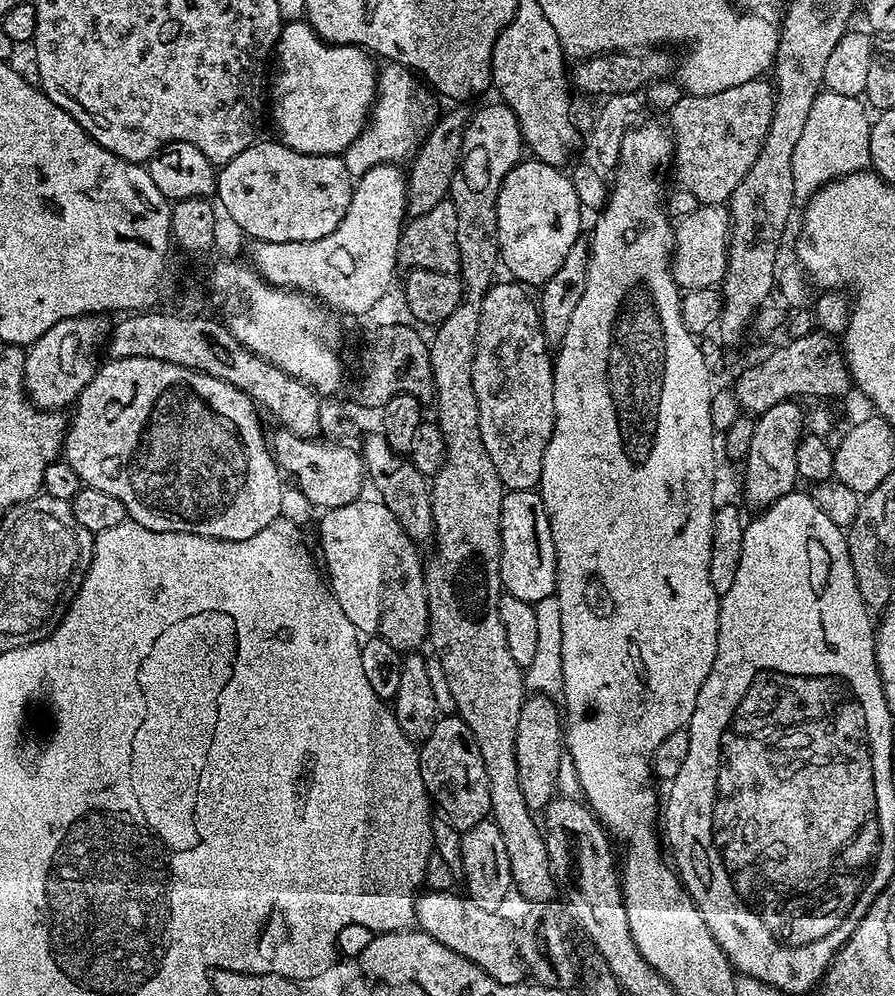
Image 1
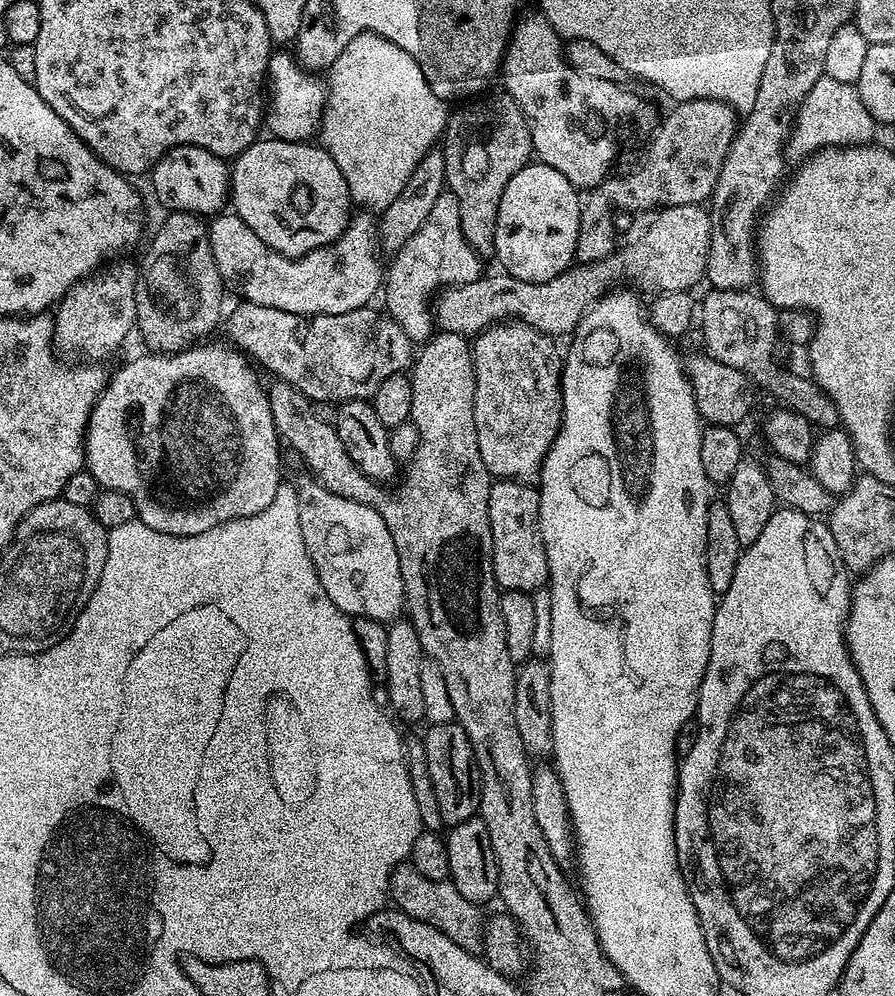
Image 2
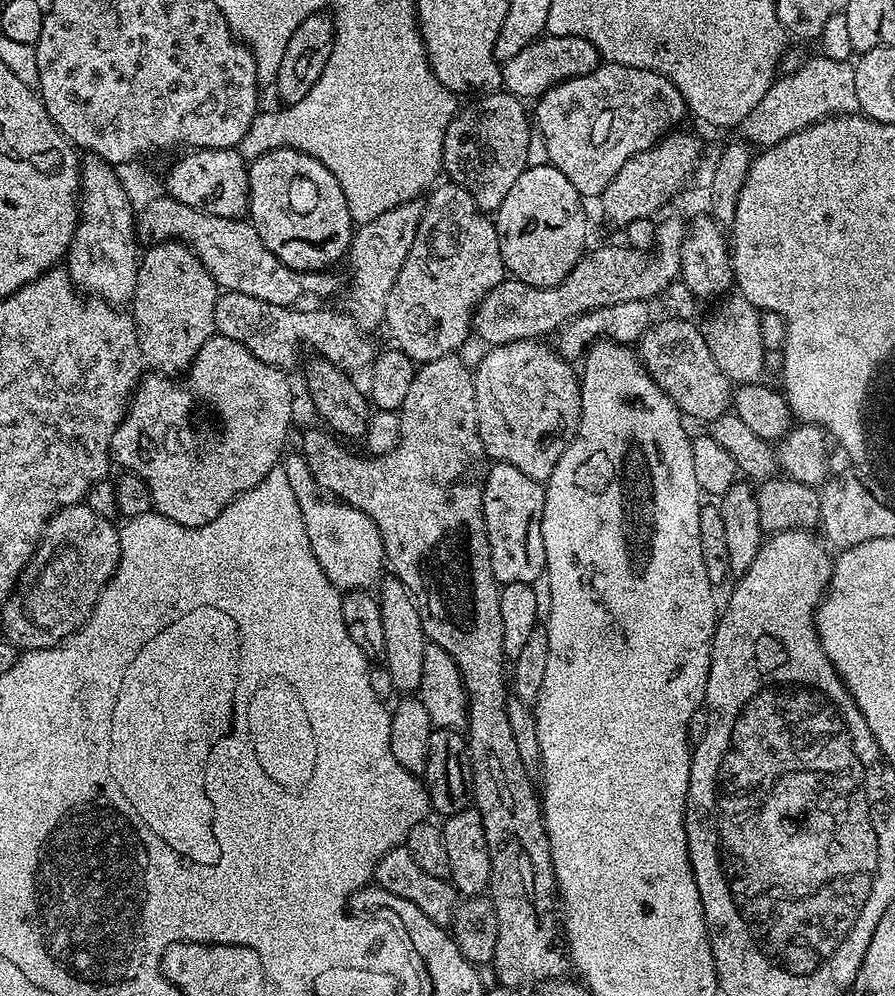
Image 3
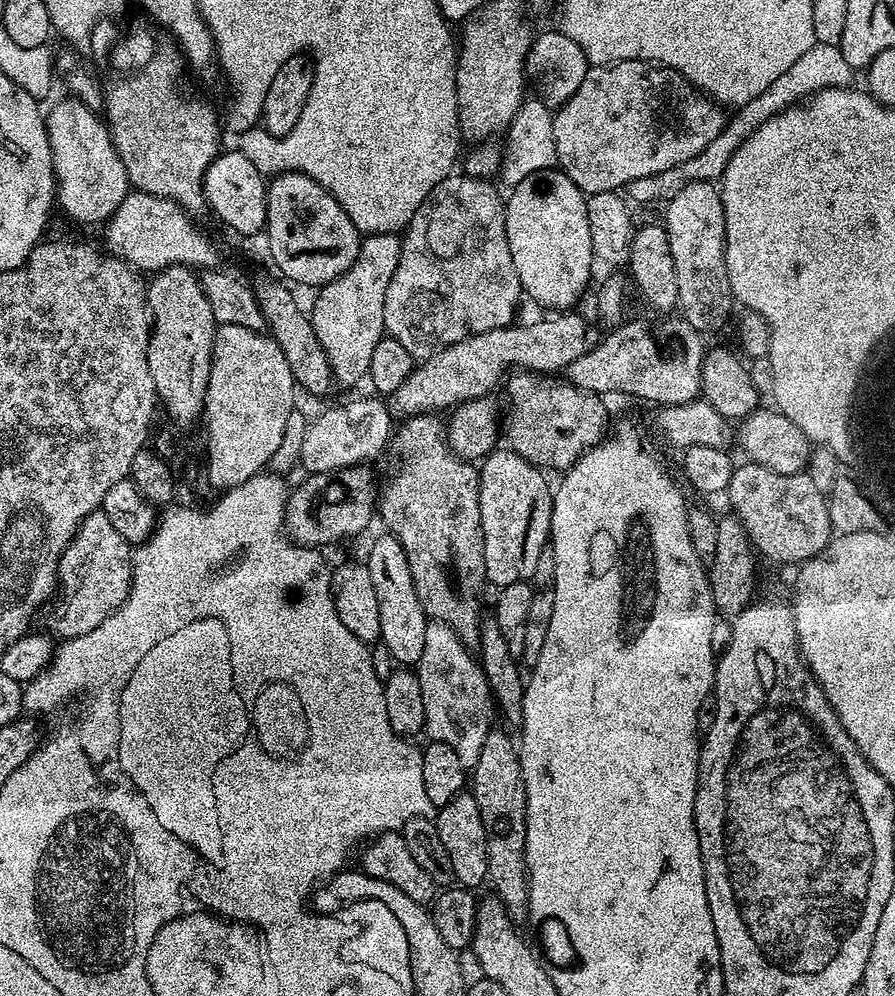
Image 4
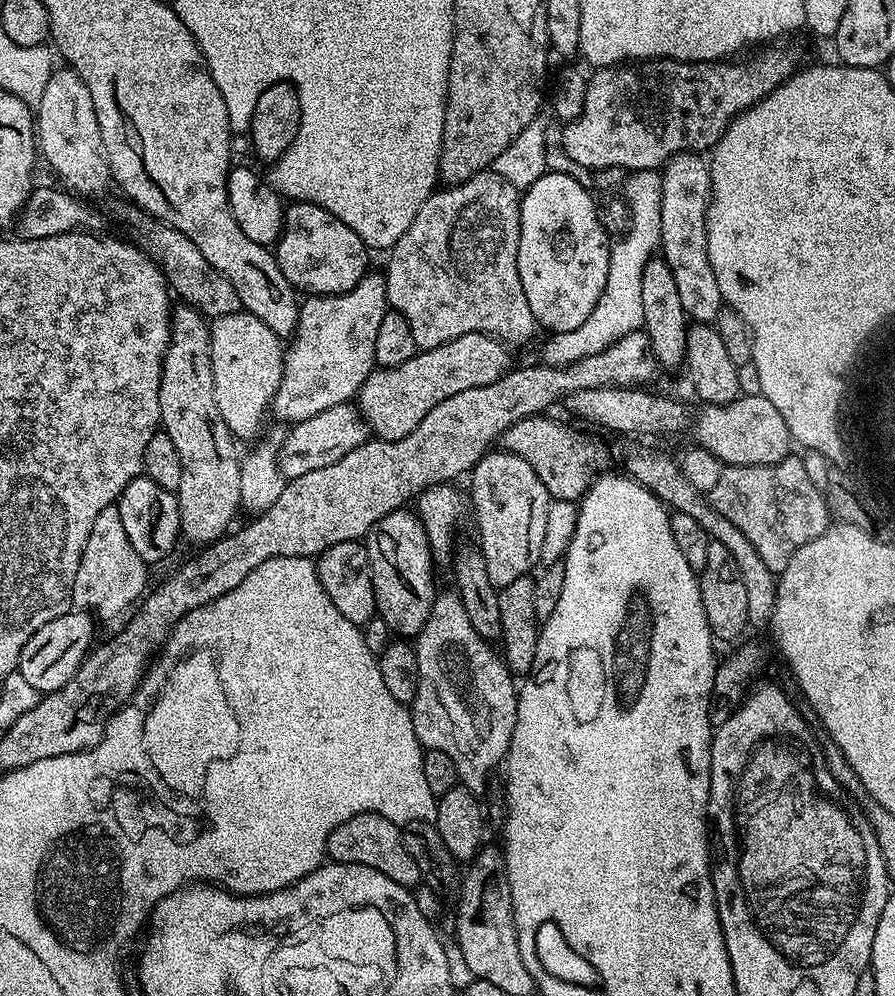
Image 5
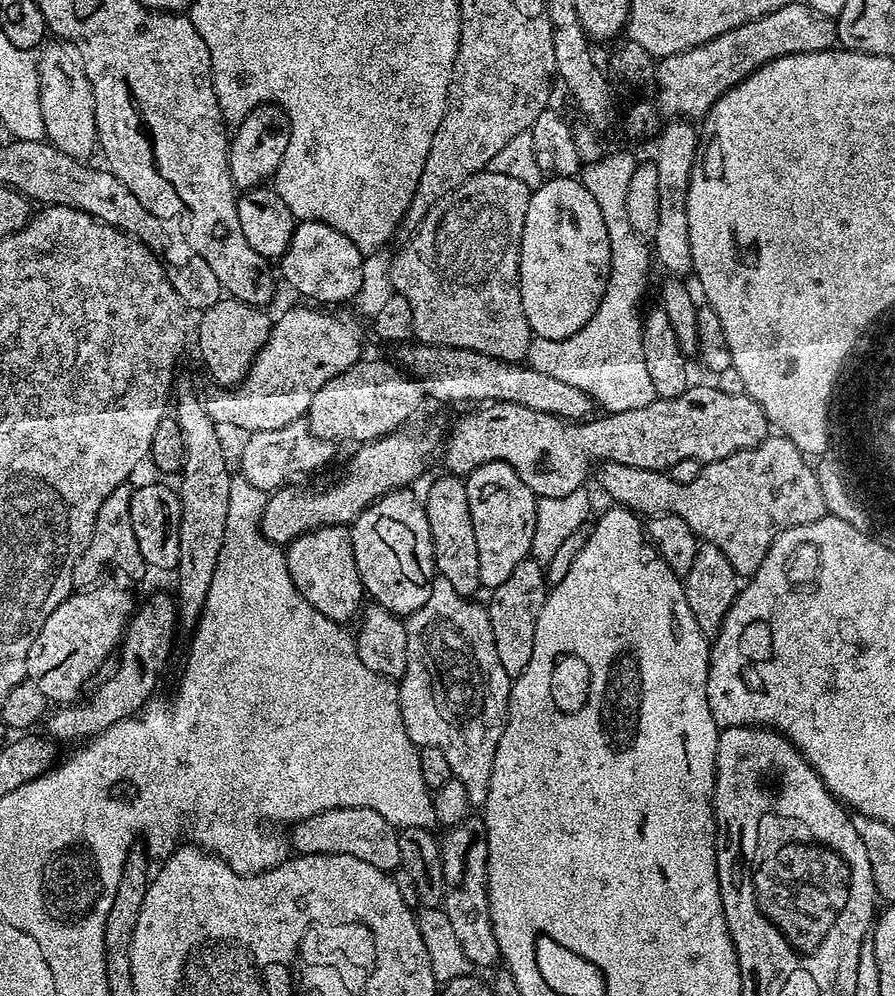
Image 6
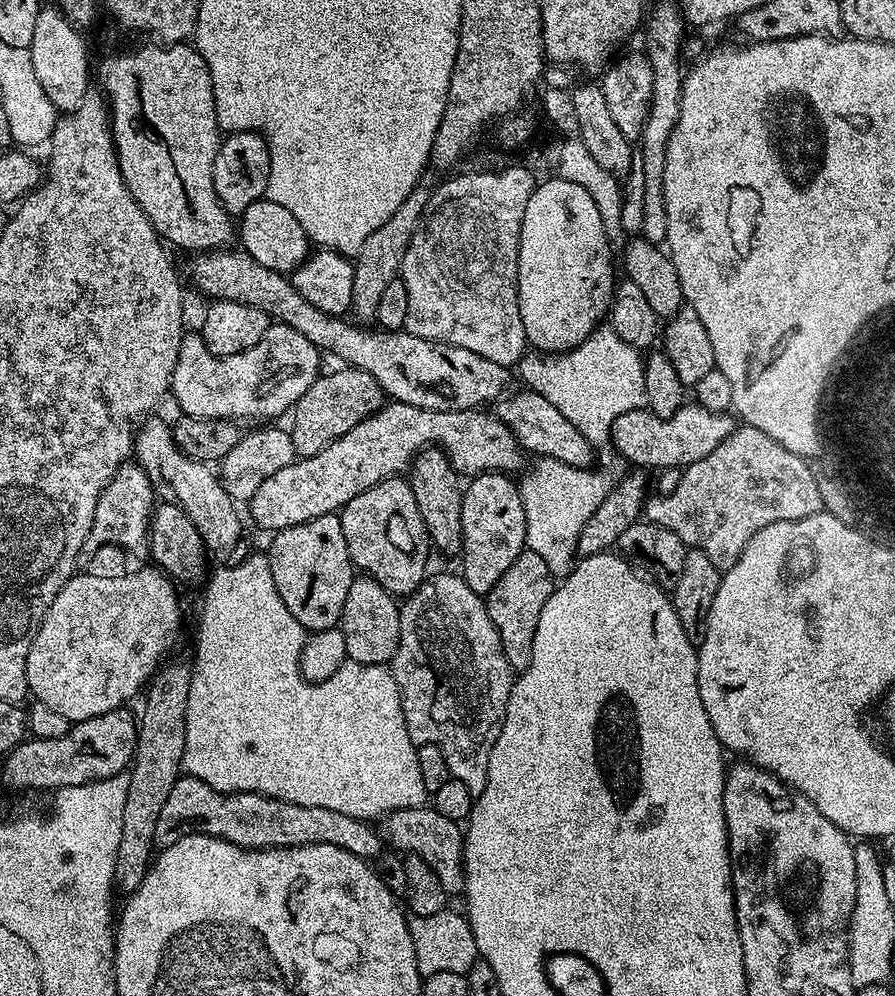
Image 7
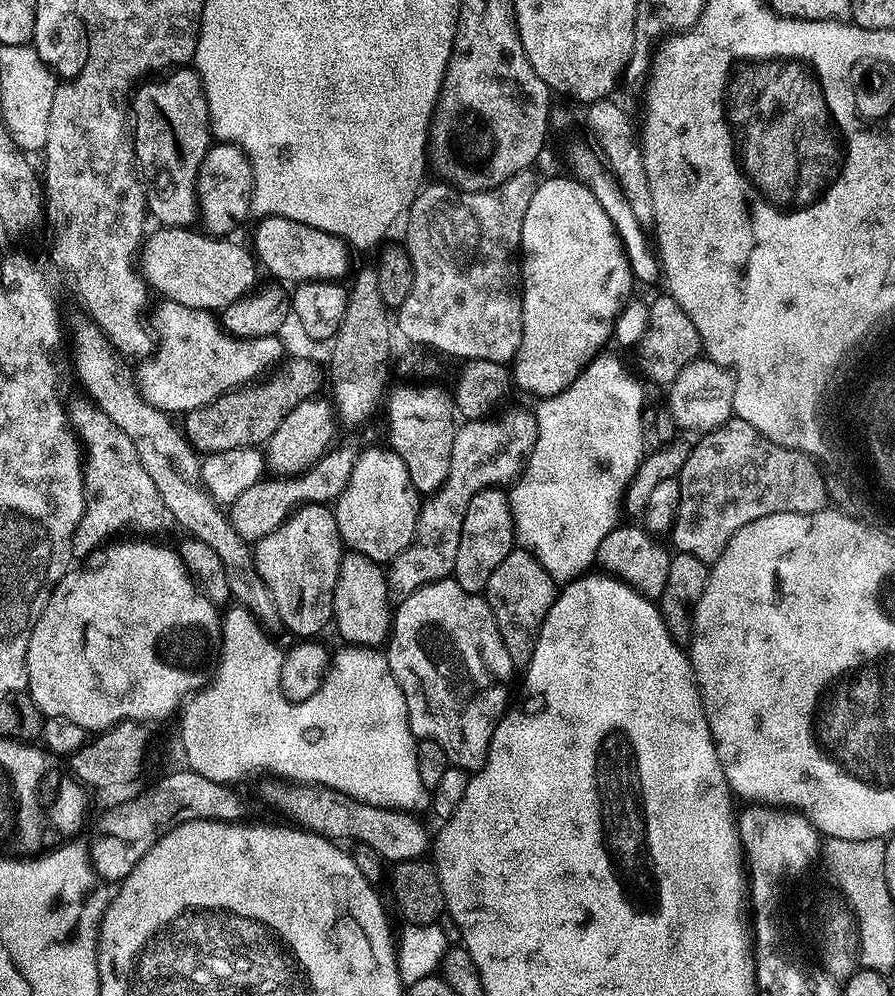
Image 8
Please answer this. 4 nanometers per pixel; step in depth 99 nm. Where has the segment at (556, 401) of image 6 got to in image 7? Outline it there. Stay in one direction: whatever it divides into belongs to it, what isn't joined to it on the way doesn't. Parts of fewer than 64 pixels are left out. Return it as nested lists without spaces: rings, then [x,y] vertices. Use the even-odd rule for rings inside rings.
[[[232,250],[202,252],[193,259],[196,261],[192,264],[192,280],[196,283],[198,291],[212,296],[208,298],[213,301],[237,300],[243,304],[249,304],[254,306],[254,310],[262,310],[273,321],[298,330],[298,334],[302,334],[302,338],[310,338],[310,342],[314,342],[314,346],[320,349],[321,353],[328,355],[329,352],[330,355],[337,356],[347,367],[357,368],[373,376],[389,401],[418,406],[422,410],[435,412],[470,410],[471,408],[480,410],[499,400],[509,391],[509,369],[503,368],[498,362],[490,362],[490,358],[482,358],[482,354],[474,354],[474,350],[462,350],[462,346],[418,338],[406,330],[370,332],[366,326],[358,328],[354,324],[347,324],[347,319],[331,316],[318,310],[316,306],[310,306],[310,302],[306,302],[306,298],[302,298],[302,294],[294,290],[291,279],[285,273],[275,272],[254,262],[254,258],[250,258],[243,250],[228,251]]]

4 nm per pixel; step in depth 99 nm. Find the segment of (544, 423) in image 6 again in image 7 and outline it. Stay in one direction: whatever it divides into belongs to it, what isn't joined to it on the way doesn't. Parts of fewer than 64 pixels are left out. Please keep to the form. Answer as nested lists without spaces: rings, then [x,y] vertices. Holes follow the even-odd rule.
[[[388,402],[373,416],[367,416],[354,426],[354,430],[318,450],[318,454],[293,459],[290,466],[274,470],[274,474],[254,490],[246,508],[253,522],[267,534],[339,513],[350,498],[358,498],[358,494],[370,490],[370,486],[407,473],[416,455],[429,446],[441,448],[448,465],[464,478],[479,476],[481,472],[516,474],[525,467],[524,449],[491,411],[471,408],[435,412]],[[699,402],[685,403],[670,418],[660,418],[649,410],[635,408],[622,414],[614,422],[611,443],[616,444],[617,450],[637,469],[683,470],[689,464],[698,462],[700,458],[706,458],[718,446],[722,446],[722,442],[726,442],[726,438],[730,438],[737,427],[737,421],[727,411],[715,412],[704,408]]]

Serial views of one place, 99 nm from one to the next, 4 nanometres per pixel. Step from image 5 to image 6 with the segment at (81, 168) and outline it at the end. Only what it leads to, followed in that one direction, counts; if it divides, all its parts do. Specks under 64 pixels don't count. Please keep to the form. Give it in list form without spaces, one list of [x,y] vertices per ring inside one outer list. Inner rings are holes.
[[[57,39],[56,44],[45,43],[39,53],[40,101],[44,134],[49,144],[62,150],[67,156],[88,158],[98,148],[96,119],[94,118],[94,94],[90,78],[82,66],[82,54],[66,40]]]

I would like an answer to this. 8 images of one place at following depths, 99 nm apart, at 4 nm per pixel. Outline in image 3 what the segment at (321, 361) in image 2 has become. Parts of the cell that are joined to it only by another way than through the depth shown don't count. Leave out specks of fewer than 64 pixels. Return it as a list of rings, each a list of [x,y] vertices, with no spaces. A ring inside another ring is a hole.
[[[221,291],[217,295],[216,305],[214,306],[214,326],[219,335],[234,338],[234,342],[246,346],[246,350],[250,350],[254,354],[254,358],[258,358],[275,368],[292,370],[296,363],[299,365],[301,363],[300,347],[303,344],[309,344],[316,351],[313,353],[318,354],[319,359],[328,360],[333,366],[349,374],[357,374],[356,372],[360,371],[363,373],[371,365],[374,359],[374,351],[372,352],[372,344],[368,341],[369,333],[360,325],[355,324],[347,312],[343,310],[337,310],[337,312],[292,311],[296,310],[291,307],[283,308],[270,302],[262,302],[262,298],[250,298],[250,294]]]

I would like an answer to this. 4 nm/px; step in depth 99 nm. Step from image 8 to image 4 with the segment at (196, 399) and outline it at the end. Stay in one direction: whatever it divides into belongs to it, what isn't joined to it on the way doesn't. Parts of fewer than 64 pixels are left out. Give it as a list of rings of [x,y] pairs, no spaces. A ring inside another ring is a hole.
[[[395,232],[365,235],[360,242],[358,258],[354,258],[354,266],[317,291],[320,293],[310,309],[312,325],[318,342],[322,342],[322,350],[326,350],[337,385],[356,384],[367,377],[374,346],[378,346],[386,334],[386,286],[390,286],[390,278],[394,278],[394,270],[398,270],[400,241],[401,237]]]

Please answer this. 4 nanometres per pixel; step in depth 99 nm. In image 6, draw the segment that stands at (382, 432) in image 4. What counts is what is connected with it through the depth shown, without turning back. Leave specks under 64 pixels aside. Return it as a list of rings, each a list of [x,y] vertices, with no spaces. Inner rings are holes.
[[[304,420],[285,422],[278,430],[253,432],[245,440],[248,441],[240,452],[239,471],[258,490],[267,494],[299,481],[296,480],[299,476],[308,476],[326,467],[332,460],[333,445],[314,435]]]

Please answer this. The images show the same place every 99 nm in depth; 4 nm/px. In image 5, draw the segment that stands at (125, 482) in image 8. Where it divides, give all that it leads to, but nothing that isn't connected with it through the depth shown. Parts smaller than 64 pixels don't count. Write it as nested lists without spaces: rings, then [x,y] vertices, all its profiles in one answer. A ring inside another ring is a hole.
[[[115,506],[102,510],[98,518],[94,518],[94,530],[90,530],[90,538],[86,538],[78,574],[74,574],[72,603],[77,609],[87,610],[97,621],[123,617],[145,595],[149,587],[148,568],[138,550],[130,546],[130,538],[126,538],[126,529],[122,527],[122,516]]]

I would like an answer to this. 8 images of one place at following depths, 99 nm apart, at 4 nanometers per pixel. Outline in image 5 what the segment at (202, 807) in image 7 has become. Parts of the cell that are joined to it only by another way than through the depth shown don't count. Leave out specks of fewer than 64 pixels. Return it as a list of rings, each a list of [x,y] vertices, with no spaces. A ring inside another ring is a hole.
[[[373,812],[354,814],[354,818],[346,818],[342,826],[338,826],[328,839],[329,861],[337,864],[361,864],[378,870],[378,874],[386,874],[390,882],[398,882],[398,886],[412,890],[421,883],[420,871],[414,858],[410,858],[410,850],[402,846],[401,825],[390,822]]]

